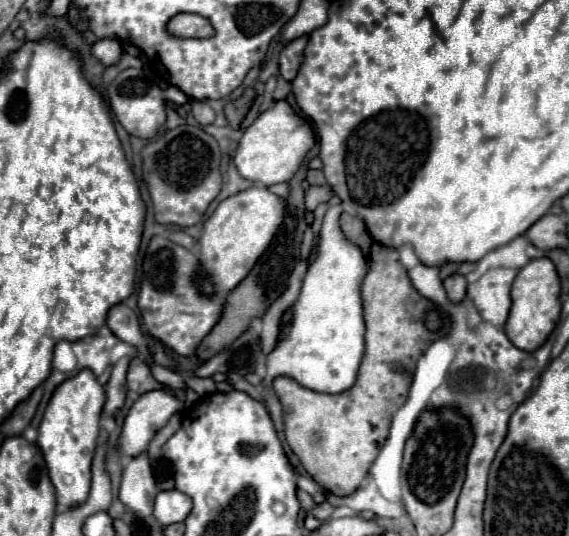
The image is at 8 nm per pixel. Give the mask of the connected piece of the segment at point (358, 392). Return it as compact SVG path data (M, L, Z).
M342 212L340 228L352 244L360 244L368 264L368 272L362 280L366 350L356 384L342 394L322 394L300 386L288 376L278 376L272 388L282 404L286 442L300 464L320 486L332 494L346 496L362 484L388 436L394 412L406 402L410 386L408 370L414 368L414 360L434 338L440 338L440 334L426 328L430 304L412 288L404 266L398 262L398 252L376 244L368 236L362 220L348 212Z

